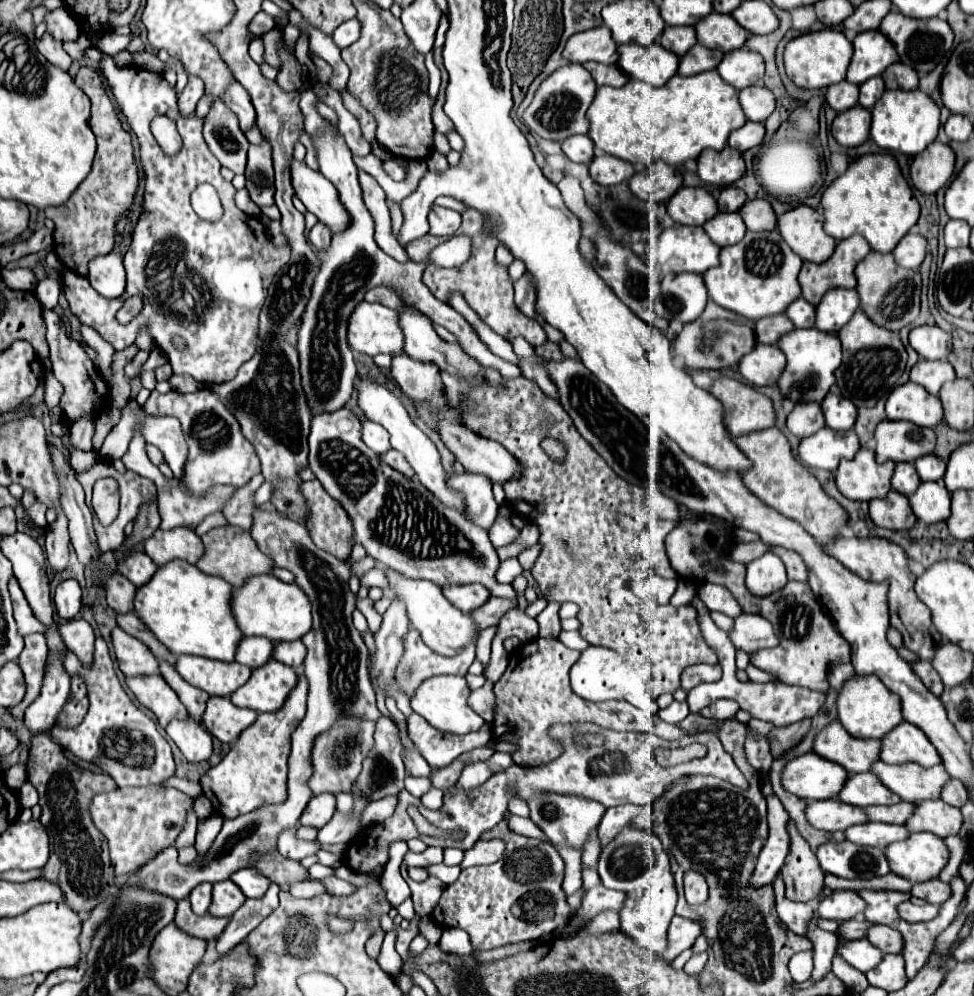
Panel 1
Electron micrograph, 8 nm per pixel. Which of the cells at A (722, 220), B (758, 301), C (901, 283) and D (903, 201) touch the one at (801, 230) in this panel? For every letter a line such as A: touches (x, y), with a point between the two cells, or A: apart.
A: apart
B: touches (788, 245)
C: apart
D: touches (824, 228)

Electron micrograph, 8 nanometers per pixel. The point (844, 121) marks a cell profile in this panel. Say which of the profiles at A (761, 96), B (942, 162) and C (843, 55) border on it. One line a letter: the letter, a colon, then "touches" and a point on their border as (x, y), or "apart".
A: apart
B: apart
C: apart

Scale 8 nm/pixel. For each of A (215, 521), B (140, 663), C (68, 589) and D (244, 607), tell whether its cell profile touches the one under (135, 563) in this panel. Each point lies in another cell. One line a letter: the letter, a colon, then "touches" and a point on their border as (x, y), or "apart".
A: apart
B: apart
C: apart
D: apart

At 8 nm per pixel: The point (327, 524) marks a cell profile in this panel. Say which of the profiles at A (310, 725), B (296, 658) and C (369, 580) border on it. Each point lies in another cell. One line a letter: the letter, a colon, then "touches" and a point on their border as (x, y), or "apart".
A: touches (320, 548)
B: apart
C: apart

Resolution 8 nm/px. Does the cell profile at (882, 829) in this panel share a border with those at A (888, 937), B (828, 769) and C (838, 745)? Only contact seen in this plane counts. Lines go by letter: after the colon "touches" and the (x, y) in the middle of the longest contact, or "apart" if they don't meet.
A: apart
B: apart
C: apart

